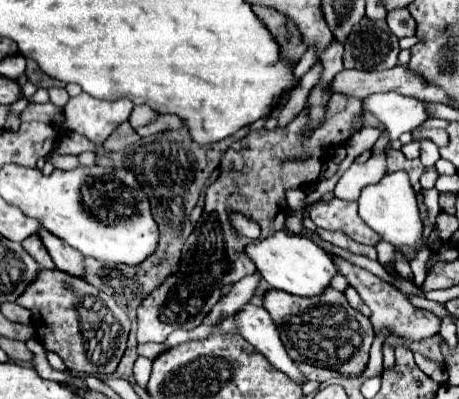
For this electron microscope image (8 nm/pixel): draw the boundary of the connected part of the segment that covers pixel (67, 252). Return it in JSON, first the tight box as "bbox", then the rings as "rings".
{"bbox":[36,229,84,277],"rings":[[[38,229],[36,233],[38,233],[40,241],[44,243],[44,247],[48,249],[52,261],[56,263],[56,269],[66,271],[66,273],[76,275],[76,277],[82,277],[82,273],[84,273],[82,259],[84,257],[80,255],[80,251],[74,251],[68,243],[64,243],[62,239],[58,239],[56,235],[52,235],[46,229]]]}

